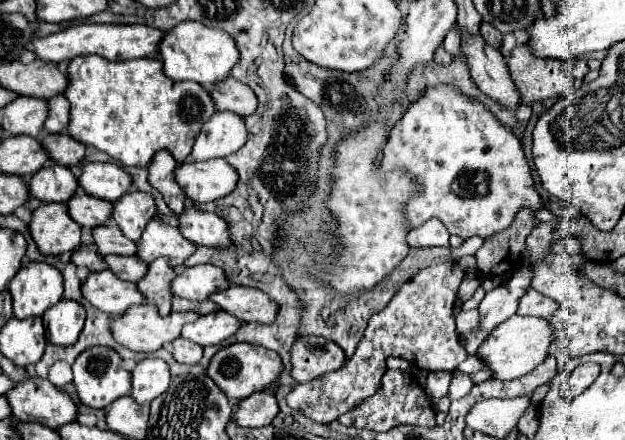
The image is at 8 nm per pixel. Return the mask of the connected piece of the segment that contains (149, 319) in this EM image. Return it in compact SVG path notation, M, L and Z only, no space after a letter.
M140 304L130 306L112 324L112 334L116 342L134 352L154 352L164 344L170 344L180 336L186 324L184 312L172 312L162 318L156 306Z

